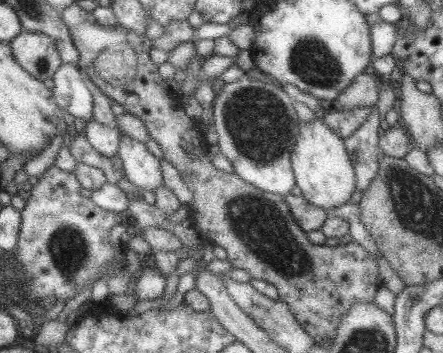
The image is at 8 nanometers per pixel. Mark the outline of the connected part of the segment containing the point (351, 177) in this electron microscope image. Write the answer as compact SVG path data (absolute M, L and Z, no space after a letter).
M320 115L309 123L299 121L299 135L296 146L292 148L291 159L297 187L311 205L330 211L350 203L351 195L356 190L356 173L351 158L344 139L328 129Z

